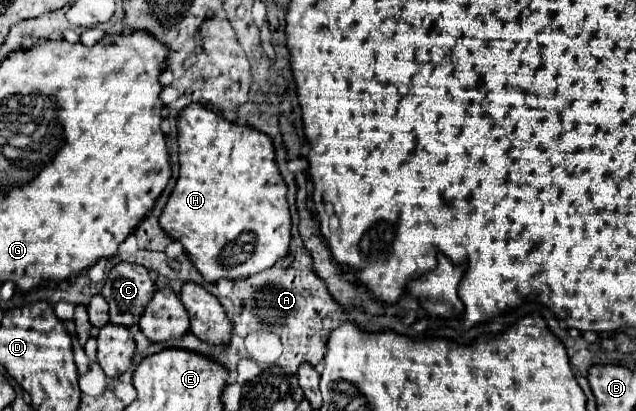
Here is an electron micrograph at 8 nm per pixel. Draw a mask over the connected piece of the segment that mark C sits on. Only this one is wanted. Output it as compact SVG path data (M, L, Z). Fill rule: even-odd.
M119 263L105 279L101 295L109 303L109 319L113 325L131 327L139 323L141 311L153 299L155 283L151 273L141 265Z

